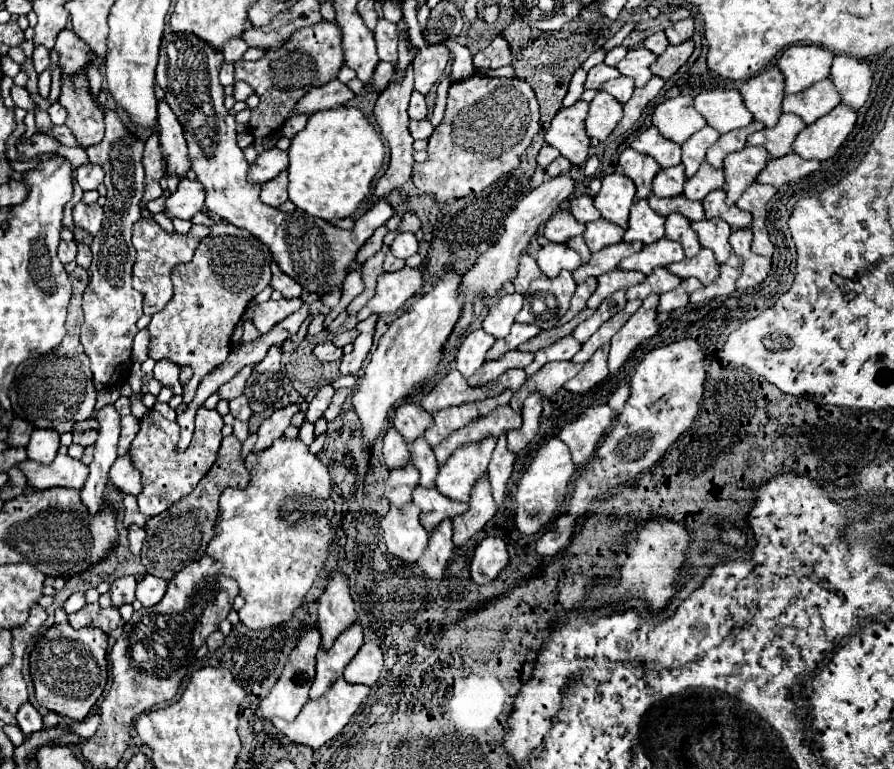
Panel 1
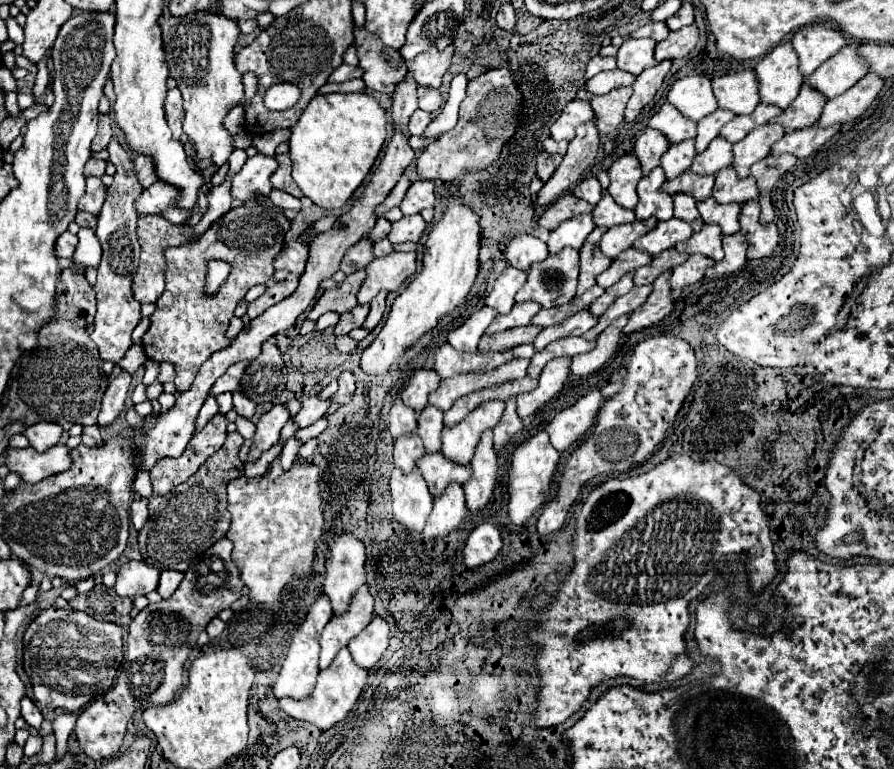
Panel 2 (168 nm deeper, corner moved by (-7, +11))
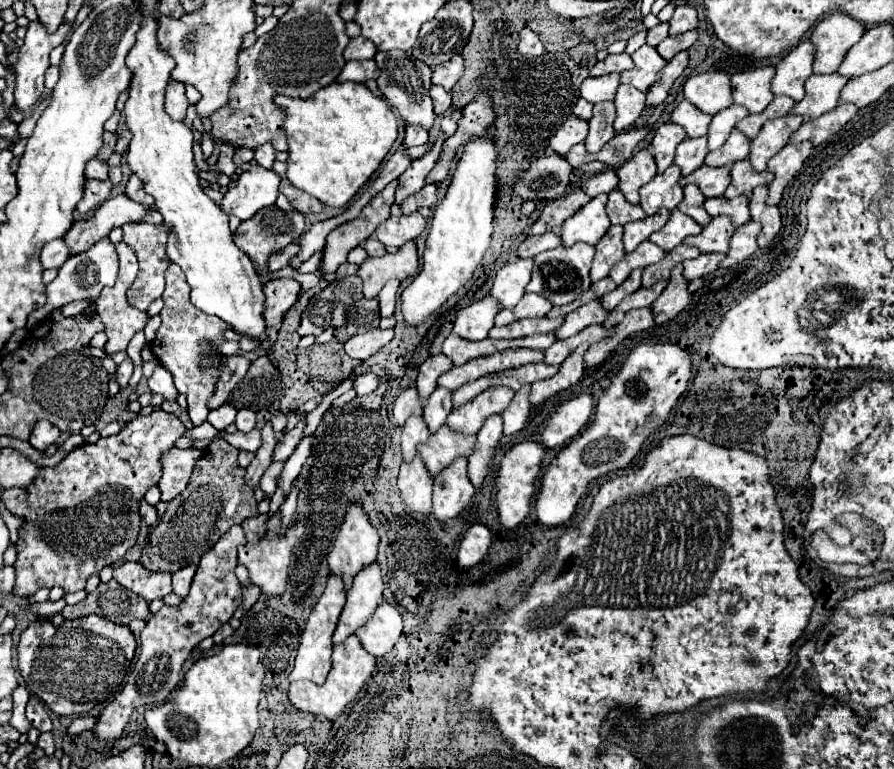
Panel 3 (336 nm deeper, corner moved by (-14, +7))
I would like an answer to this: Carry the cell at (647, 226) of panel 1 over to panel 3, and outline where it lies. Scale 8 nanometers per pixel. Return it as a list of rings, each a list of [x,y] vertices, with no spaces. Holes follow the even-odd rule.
[[[670,165],[662,175],[658,173],[650,183],[646,183],[640,189],[640,205],[646,211],[646,215],[654,215],[662,207],[676,209],[676,205],[682,201],[682,187],[680,187],[680,167]]]

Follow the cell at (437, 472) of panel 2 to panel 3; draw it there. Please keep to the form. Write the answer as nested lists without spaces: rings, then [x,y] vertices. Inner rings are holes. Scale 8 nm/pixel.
[[[444,425],[444,429],[438,429],[438,433],[432,433],[430,439],[424,445],[420,445],[418,453],[422,455],[428,471],[432,475],[438,475],[456,457],[460,455],[468,457],[474,447],[474,441],[476,437],[464,437],[460,433],[452,433],[452,429]]]

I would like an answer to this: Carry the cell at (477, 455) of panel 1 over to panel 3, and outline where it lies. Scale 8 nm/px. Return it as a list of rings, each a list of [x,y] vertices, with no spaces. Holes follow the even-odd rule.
[[[492,387],[486,389],[484,393],[476,395],[476,399],[454,407],[452,413],[448,415],[446,425],[458,433],[464,435],[476,435],[482,427],[482,423],[494,415],[494,413],[502,413],[510,401],[514,397],[514,391],[508,387]]]

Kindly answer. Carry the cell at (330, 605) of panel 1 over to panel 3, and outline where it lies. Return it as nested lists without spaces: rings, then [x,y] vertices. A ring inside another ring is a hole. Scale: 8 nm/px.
[[[362,501],[350,503],[348,509],[346,509],[346,513],[344,513],[344,521],[342,521],[342,525],[340,525],[340,529],[338,529],[338,533],[336,533],[332,551],[328,553],[330,571],[342,575],[342,579],[344,579],[344,583],[346,583],[346,589],[350,589],[354,575],[356,575],[362,567],[366,567],[366,565],[370,565],[370,563],[376,561],[378,543],[380,543],[378,531],[376,531],[374,525],[370,523],[368,513],[362,509]]]

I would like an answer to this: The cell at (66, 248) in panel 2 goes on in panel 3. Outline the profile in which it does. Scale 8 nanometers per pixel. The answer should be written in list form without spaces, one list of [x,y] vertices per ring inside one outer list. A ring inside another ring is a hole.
[[[62,239],[50,241],[48,245],[44,245],[40,253],[40,261],[44,269],[60,269],[68,257],[70,257],[70,249]]]

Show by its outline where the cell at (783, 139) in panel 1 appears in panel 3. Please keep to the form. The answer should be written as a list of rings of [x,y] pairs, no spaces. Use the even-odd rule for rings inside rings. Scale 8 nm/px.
[[[840,73],[832,75],[810,75],[806,79],[806,97],[792,109],[794,115],[816,119],[832,111],[840,101],[840,91],[848,83],[848,77]]]

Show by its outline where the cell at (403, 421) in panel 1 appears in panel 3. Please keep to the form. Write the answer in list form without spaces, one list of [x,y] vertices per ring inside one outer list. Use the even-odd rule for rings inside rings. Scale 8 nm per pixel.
[[[442,353],[438,355],[430,355],[420,367],[418,367],[418,379],[416,379],[416,387],[418,387],[418,395],[420,399],[428,399],[432,395],[432,391],[436,389],[436,381],[442,373],[450,371],[454,365],[452,361],[448,361],[448,357],[444,357]]]

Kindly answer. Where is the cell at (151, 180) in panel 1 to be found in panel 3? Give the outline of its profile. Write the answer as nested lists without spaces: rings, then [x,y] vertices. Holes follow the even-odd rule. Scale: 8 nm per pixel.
[[[132,173],[130,175],[130,179],[128,179],[128,185],[126,185],[126,197],[128,199],[132,199],[132,201],[136,201],[136,203],[140,203],[140,205],[144,205],[146,209],[150,209],[152,205],[154,205],[154,201],[152,201],[152,197],[150,195],[146,195],[144,193],[144,187],[142,187],[142,181]]]

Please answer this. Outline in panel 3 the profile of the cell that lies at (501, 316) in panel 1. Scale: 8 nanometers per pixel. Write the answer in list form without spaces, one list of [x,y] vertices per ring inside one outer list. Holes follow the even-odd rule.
[[[516,259],[512,263],[506,263],[496,273],[490,293],[502,303],[502,307],[514,307],[522,299],[524,287],[530,281],[532,265],[534,265],[532,259]]]

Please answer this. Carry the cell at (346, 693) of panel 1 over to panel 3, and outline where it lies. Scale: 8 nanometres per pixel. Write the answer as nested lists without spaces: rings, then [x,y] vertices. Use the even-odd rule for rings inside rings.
[[[350,635],[344,641],[340,641],[340,645],[334,647],[332,671],[328,673],[326,683],[316,685],[316,683],[310,683],[310,681],[294,681],[294,683],[290,683],[288,697],[290,697],[292,705],[296,705],[300,711],[324,715],[326,719],[334,721],[344,711],[344,707],[356,699],[356,695],[364,687],[366,679],[372,675],[374,663],[376,663],[376,659],[360,645],[360,639],[356,635]]]

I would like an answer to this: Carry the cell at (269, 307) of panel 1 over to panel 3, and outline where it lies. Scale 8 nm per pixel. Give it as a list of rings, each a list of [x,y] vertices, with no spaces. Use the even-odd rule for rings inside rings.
[[[272,279],[264,283],[264,293],[266,293],[266,327],[274,329],[284,313],[296,303],[300,295],[300,283],[294,279]]]

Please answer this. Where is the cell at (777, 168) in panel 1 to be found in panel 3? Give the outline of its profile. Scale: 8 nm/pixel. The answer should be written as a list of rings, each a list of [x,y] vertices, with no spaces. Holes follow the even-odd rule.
[[[848,103],[848,105],[838,105],[836,109],[832,109],[830,113],[818,117],[818,119],[810,119],[804,121],[798,131],[792,135],[790,143],[800,143],[800,141],[812,141],[812,145],[820,145],[824,143],[830,135],[838,133],[854,115],[858,113],[858,107]]]

